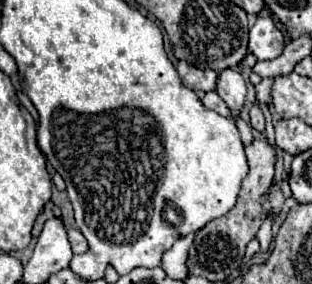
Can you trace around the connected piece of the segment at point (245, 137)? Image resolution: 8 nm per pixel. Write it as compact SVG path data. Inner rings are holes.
M236 115L236 117L232 117L234 119L234 123L236 123L236 127L238 127L238 131L240 131L240 137L242 137L242 141L244 141L244 145L248 145L248 143L252 143L252 127L250 127L250 123L246 123L240 115Z

